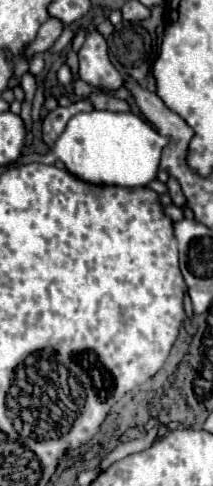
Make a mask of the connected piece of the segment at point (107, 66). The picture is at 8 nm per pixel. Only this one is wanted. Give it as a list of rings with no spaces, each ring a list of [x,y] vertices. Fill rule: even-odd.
[[[97,31],[87,35],[85,45],[79,51],[79,77],[91,85],[101,85],[107,89],[117,89],[123,85],[121,73],[109,61],[107,43]]]

